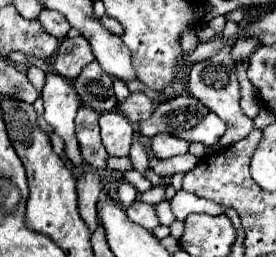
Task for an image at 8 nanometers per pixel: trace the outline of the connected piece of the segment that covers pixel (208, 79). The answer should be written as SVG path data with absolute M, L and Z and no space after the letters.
M231 43L227 45L225 51L215 55L211 61L193 65L189 75L189 93L225 121L227 130L219 141L223 147L229 147L239 139L245 138L254 129L253 121L250 122L239 107L239 81L237 81L235 65L231 61Z

